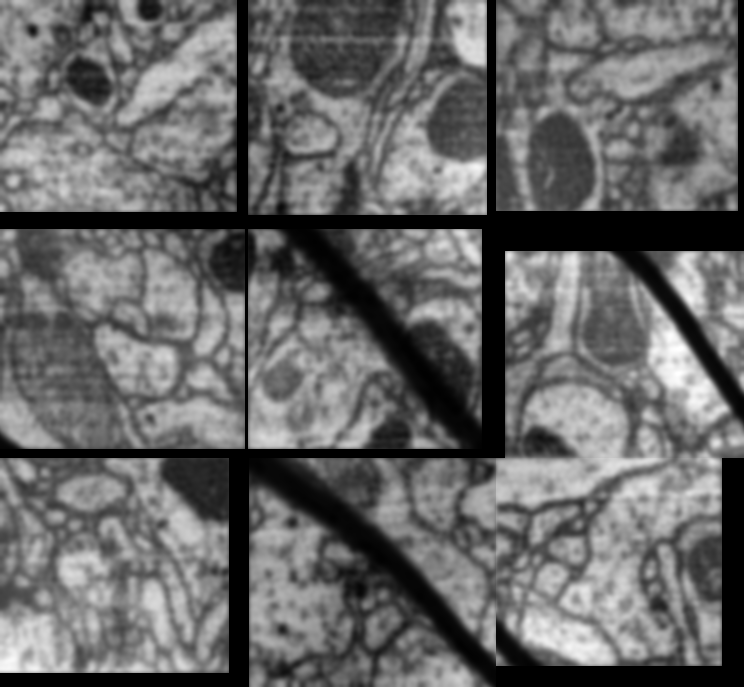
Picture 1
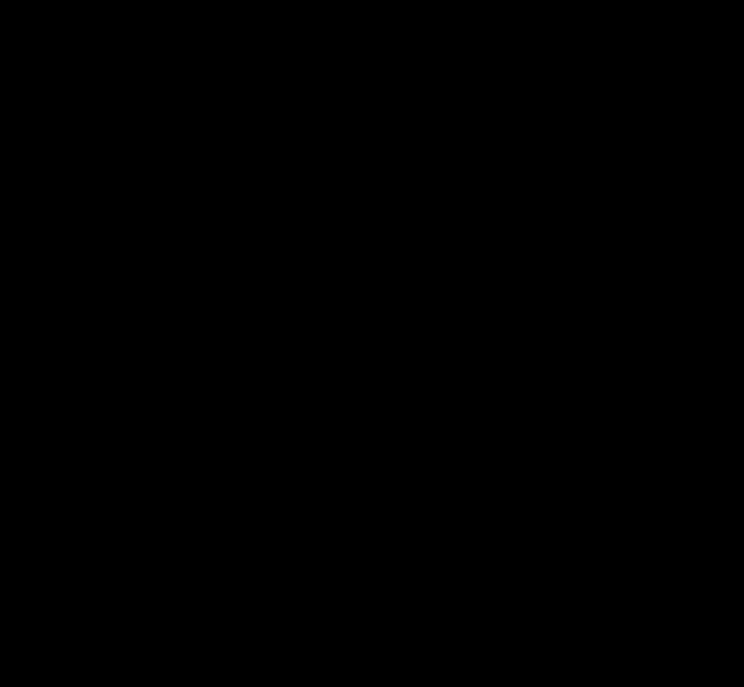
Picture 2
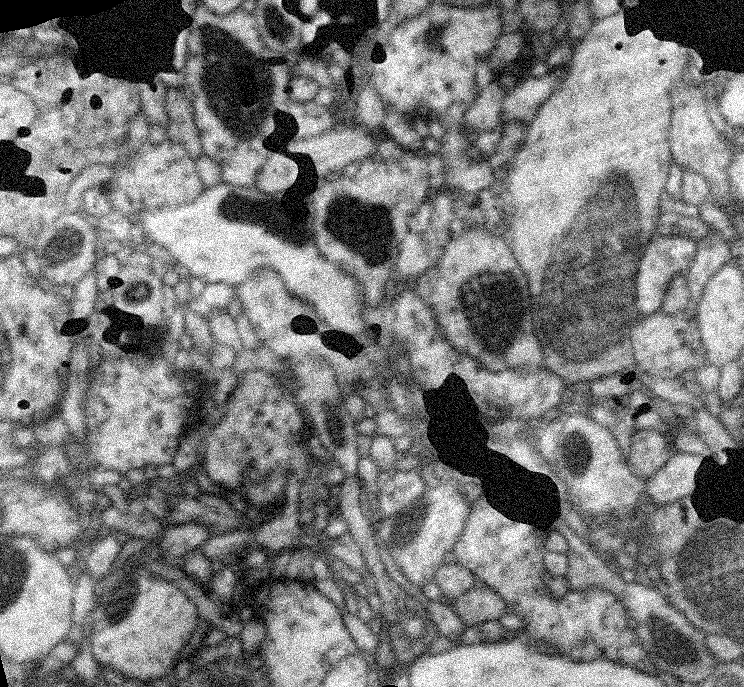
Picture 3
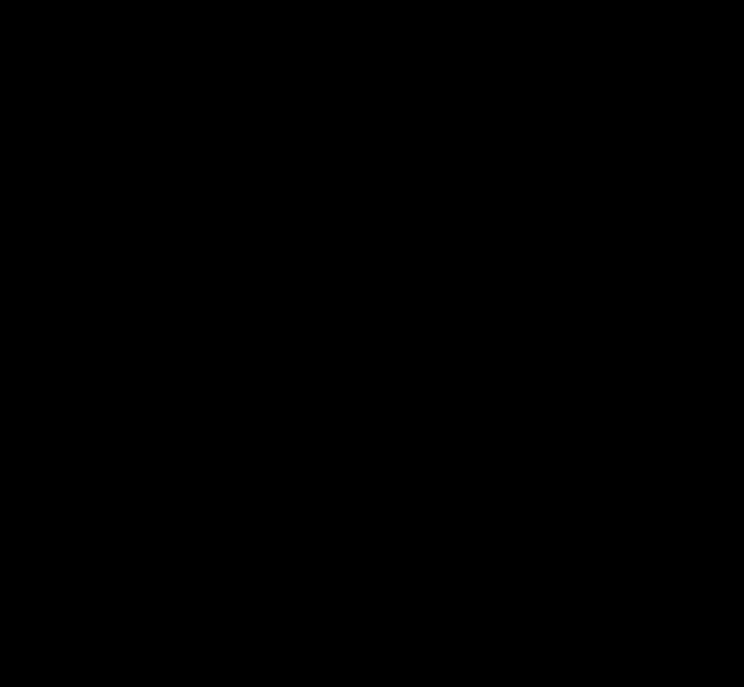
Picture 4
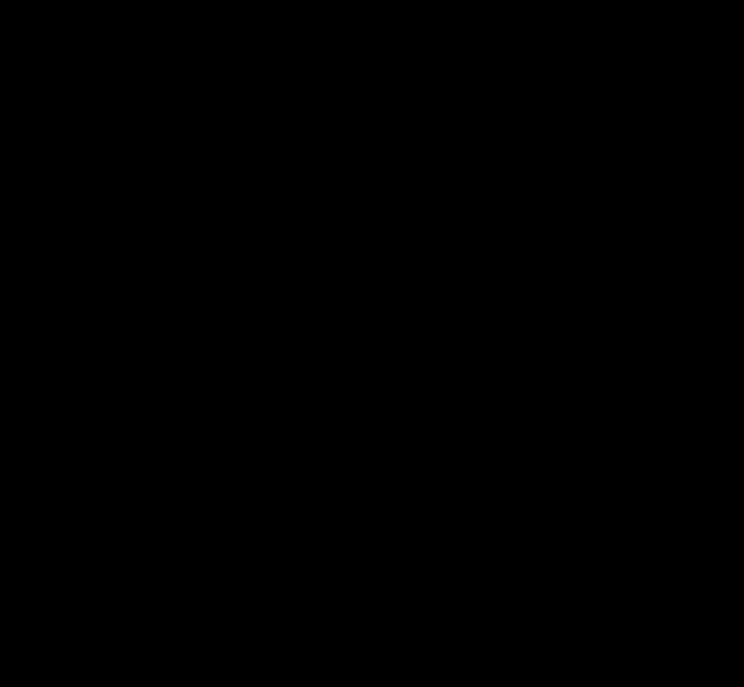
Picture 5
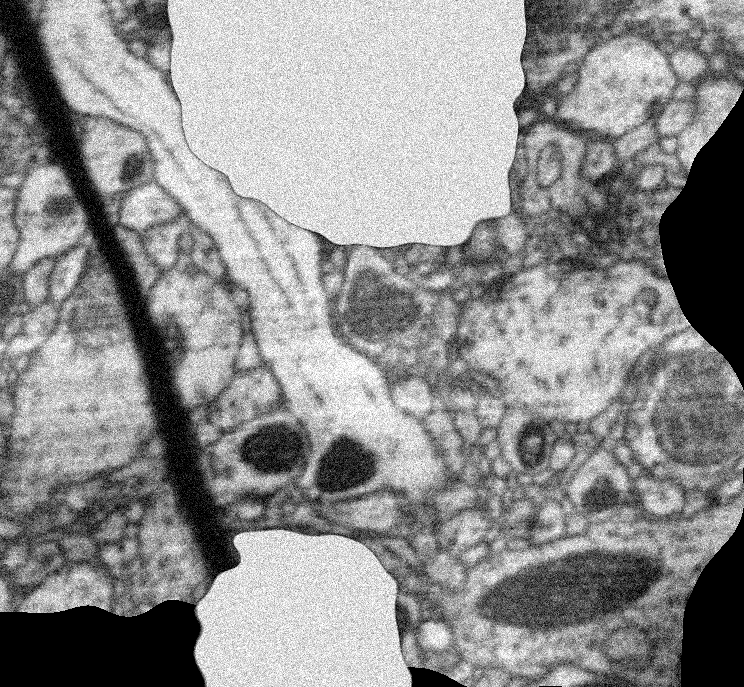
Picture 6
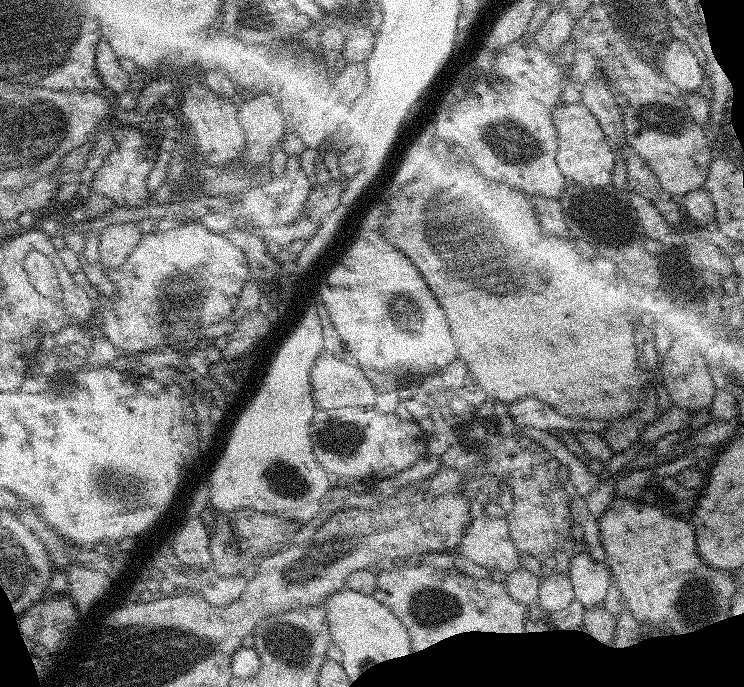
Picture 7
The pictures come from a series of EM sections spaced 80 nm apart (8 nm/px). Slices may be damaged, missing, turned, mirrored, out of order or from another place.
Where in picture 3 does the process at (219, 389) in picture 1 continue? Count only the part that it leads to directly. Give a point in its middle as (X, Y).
(713, 253)

